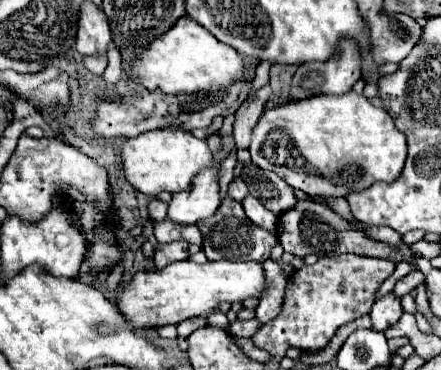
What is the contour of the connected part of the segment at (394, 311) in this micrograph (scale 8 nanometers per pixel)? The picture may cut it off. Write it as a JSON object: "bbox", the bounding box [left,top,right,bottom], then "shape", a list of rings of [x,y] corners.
{"bbox":[369,293,403,333],"shape":[[[389,293],[389,295],[385,295],[385,297],[381,297],[381,299],[375,301],[375,305],[373,305],[371,313],[369,313],[371,323],[373,323],[371,329],[383,333],[391,325],[395,325],[401,315],[403,315],[403,309],[401,309],[399,299]]]}

